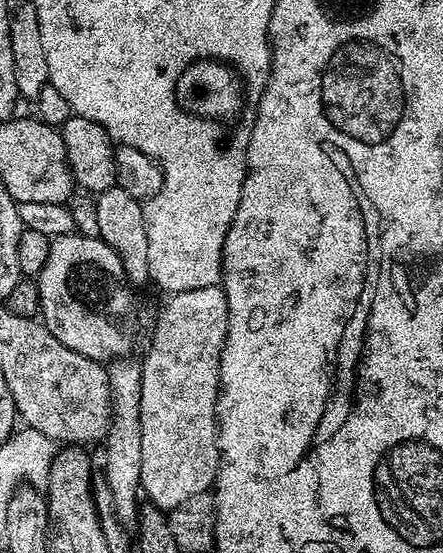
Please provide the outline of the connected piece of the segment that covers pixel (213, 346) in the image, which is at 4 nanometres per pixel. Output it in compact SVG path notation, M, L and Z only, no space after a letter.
M222 284L197 291L172 293L155 321L147 354L141 357L142 496L164 511L181 507L185 499L208 492L219 470L219 364L227 338L227 300Z

